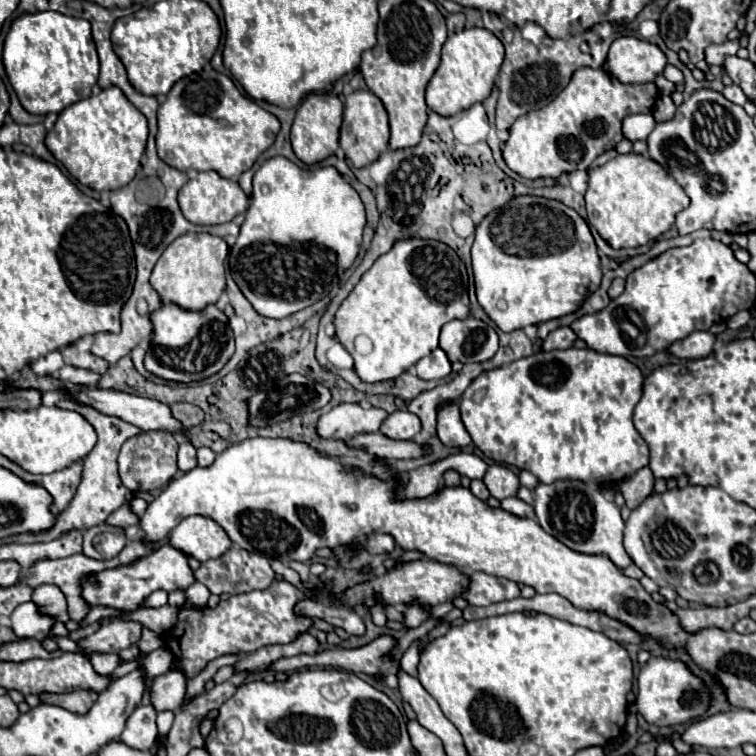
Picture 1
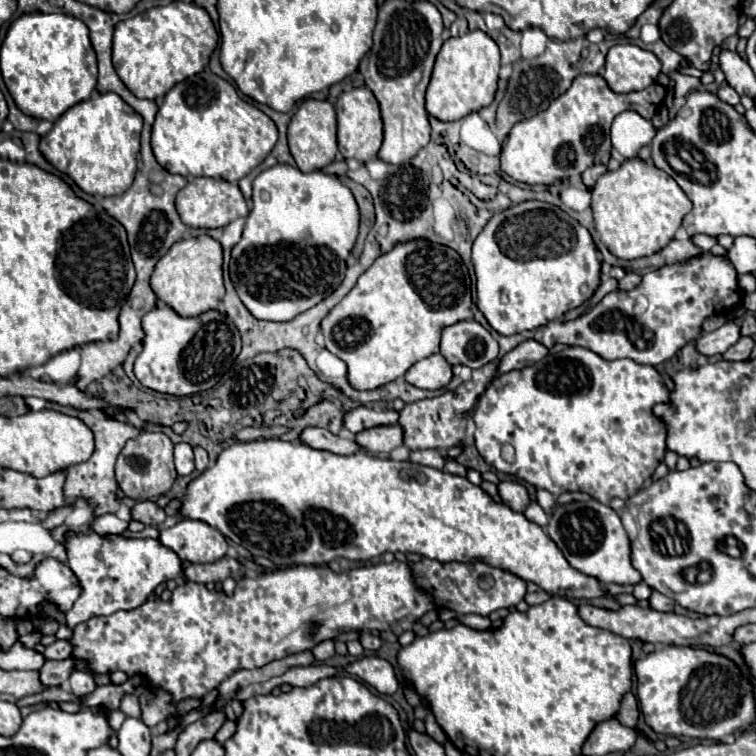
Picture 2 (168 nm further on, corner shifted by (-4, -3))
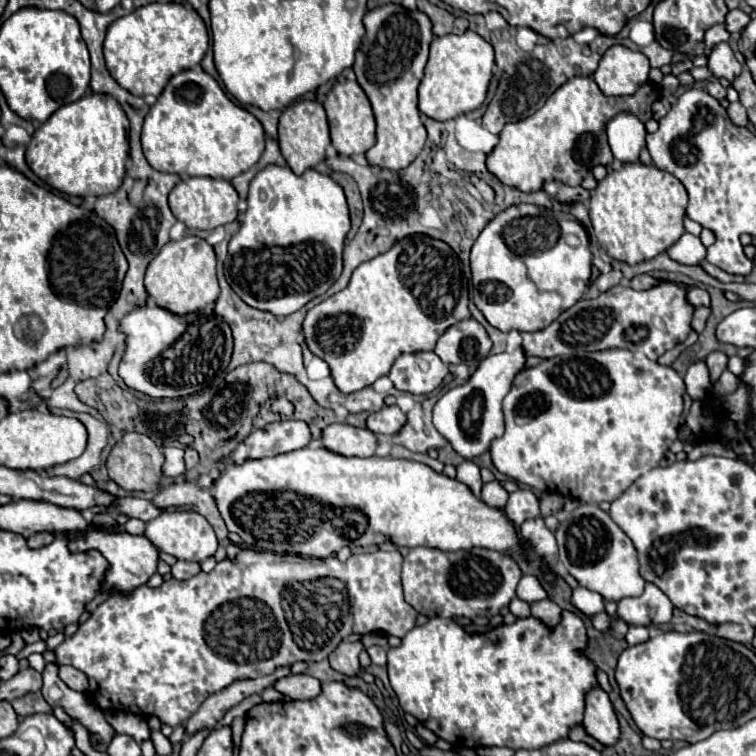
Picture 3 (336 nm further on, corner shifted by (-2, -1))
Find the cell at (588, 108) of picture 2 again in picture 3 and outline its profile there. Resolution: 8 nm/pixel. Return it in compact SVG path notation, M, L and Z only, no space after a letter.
M574 76L560 86L546 104L526 120L506 124L500 132L500 142L486 158L486 168L502 184L520 192L536 192L546 180L560 180L578 186L580 172L612 162L606 140L606 124L620 112L636 116L642 124L652 118L650 106L660 98L656 86L642 86L632 96L604 96L588 76Z

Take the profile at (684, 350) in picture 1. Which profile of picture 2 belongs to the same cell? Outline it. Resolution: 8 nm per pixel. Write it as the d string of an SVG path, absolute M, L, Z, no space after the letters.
M726 322L722 328L696 338L696 350L706 358L724 354L732 344L738 342L738 338L740 338L740 326L736 322Z

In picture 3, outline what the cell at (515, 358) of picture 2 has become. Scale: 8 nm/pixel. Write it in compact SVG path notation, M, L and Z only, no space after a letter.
M518 348L512 354L494 354L486 356L474 374L460 386L448 390L434 406L434 426L450 442L454 452L466 460L478 458L490 450L490 442L504 434L504 414L502 398L512 386L512 378L524 366L524 352Z

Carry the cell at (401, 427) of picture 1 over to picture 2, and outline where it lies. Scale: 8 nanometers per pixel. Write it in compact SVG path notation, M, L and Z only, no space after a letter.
M400 424L368 428L354 436L354 440L368 452L392 452L404 444L404 432Z

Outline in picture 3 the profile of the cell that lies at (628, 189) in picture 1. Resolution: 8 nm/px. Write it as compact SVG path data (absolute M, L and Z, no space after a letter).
M634 162L624 164L598 182L590 198L590 220L608 256L626 264L636 264L666 252L686 232L682 224L686 202L688 194L678 178L658 170L654 164L646 166Z

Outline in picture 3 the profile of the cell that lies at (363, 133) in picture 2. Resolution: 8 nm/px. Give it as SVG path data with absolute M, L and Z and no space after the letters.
M356 80L336 82L332 86L332 90L326 94L324 110L328 116L330 140L332 140L332 146L338 150L338 154L344 154L344 156L364 154L376 142L374 114L372 114L372 108L370 108L370 102L368 102L364 90L358 86Z

